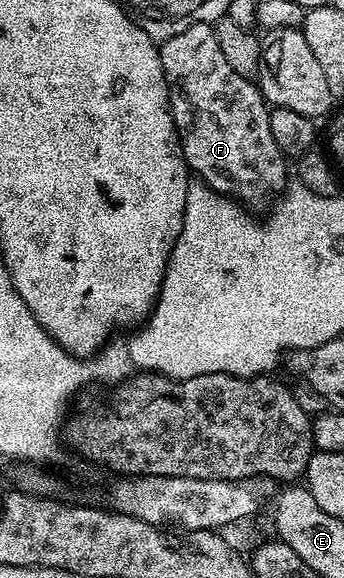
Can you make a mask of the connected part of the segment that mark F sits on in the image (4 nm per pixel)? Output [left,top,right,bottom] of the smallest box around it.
[158,22,287,204]

